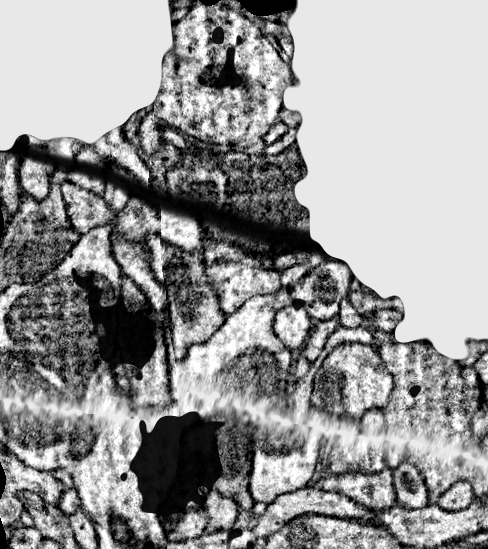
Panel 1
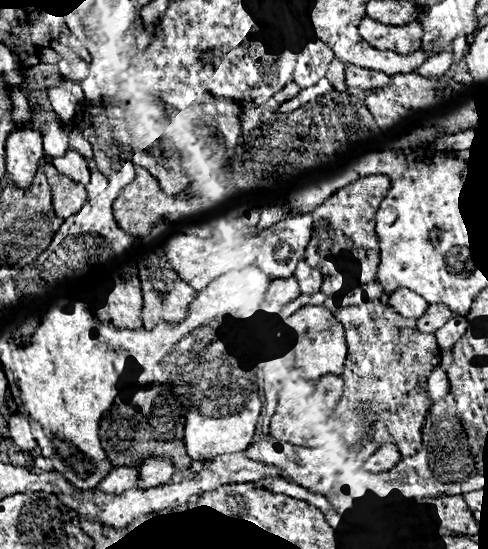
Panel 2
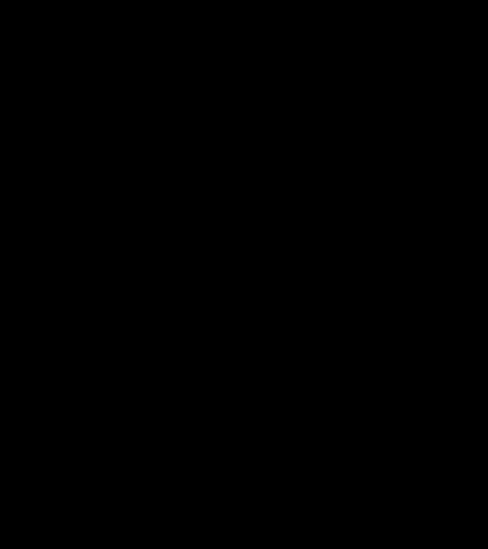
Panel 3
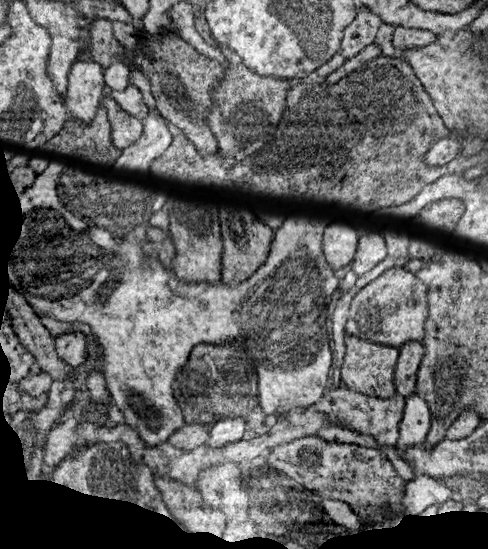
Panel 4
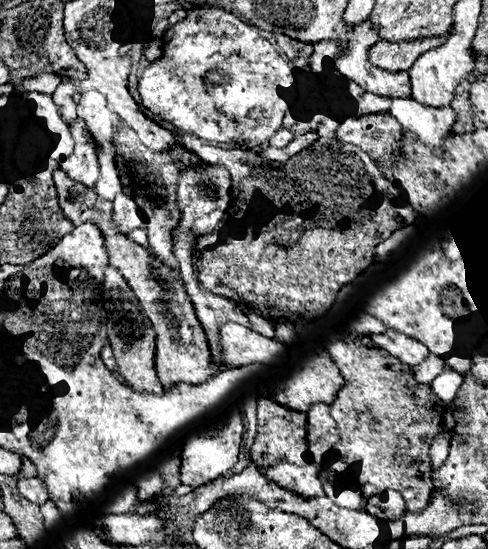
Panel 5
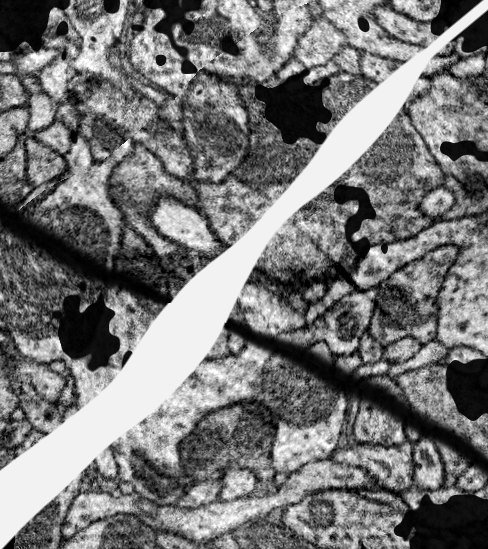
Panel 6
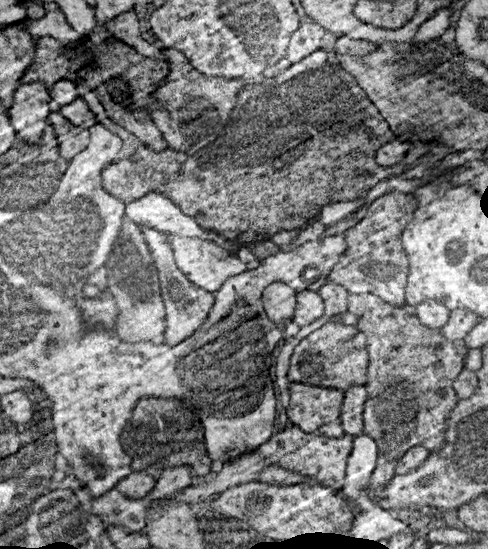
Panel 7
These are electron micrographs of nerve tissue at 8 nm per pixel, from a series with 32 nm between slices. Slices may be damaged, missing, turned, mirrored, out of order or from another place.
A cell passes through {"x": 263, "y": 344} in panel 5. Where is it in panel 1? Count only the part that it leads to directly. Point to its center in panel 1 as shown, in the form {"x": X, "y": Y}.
{"x": 233, "y": 285}

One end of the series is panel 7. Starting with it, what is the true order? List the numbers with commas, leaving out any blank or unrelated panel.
7, 4, 2, 6, 1, 5

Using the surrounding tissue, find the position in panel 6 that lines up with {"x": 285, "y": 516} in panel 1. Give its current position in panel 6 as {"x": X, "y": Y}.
{"x": 306, "y": 486}

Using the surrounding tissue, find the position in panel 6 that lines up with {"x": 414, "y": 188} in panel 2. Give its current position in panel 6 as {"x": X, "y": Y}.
{"x": 483, "y": 253}

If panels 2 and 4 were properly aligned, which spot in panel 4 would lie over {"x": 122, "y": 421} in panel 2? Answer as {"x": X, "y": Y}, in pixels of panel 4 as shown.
{"x": 196, "y": 375}

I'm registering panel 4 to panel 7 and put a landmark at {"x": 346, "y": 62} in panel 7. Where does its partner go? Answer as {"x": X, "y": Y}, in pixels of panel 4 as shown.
{"x": 402, "y": 53}

